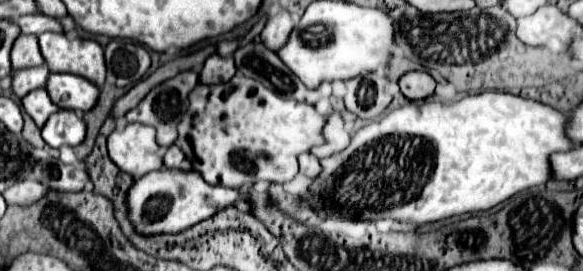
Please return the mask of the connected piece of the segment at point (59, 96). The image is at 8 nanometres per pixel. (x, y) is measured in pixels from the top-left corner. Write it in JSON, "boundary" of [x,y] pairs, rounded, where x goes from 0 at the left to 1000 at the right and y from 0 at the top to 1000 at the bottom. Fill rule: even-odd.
{"boundary":[[[86,269],[75,328],[103,402],[154,410],[168,373],[168,321],[134,277]]]}

